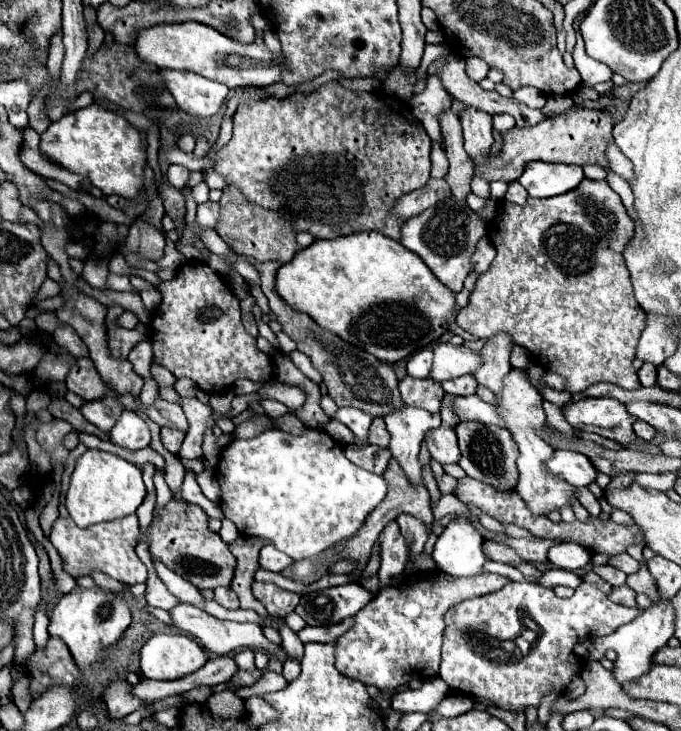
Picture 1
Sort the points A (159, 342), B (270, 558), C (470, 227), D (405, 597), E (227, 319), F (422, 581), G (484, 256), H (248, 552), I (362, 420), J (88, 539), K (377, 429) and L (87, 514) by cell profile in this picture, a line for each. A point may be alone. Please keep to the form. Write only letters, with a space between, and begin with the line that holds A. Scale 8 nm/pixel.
A E
B
C
D F
G
H
I
J
K
L

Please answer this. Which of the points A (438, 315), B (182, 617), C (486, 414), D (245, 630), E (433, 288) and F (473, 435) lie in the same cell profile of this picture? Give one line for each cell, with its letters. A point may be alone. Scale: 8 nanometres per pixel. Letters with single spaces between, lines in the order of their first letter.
A E
B D
C
F

